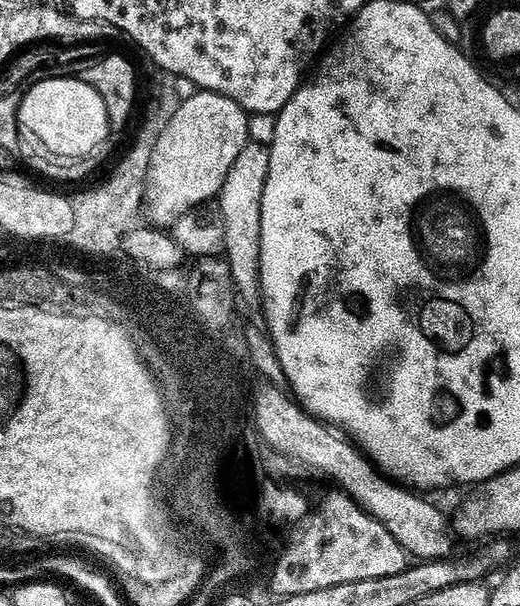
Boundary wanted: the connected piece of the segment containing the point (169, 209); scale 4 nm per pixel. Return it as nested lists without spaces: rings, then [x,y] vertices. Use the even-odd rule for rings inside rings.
[[[199,90],[194,94],[198,95],[181,100],[176,117],[166,126],[152,152],[151,169],[146,179],[144,215],[158,229],[173,228],[186,215],[202,209],[198,207],[204,206],[209,199],[217,200],[237,157],[252,139],[251,116],[236,101],[232,101],[227,95],[217,95],[211,91]]]

